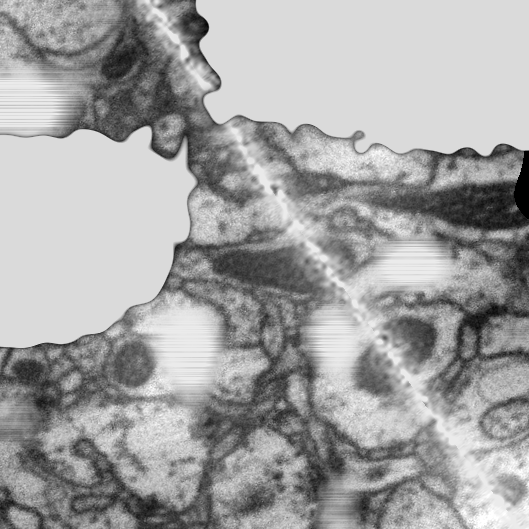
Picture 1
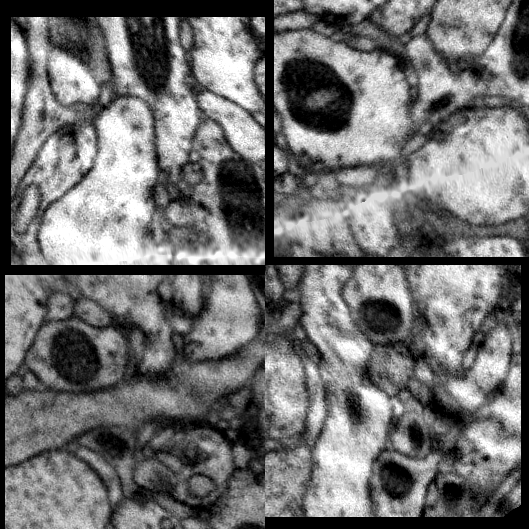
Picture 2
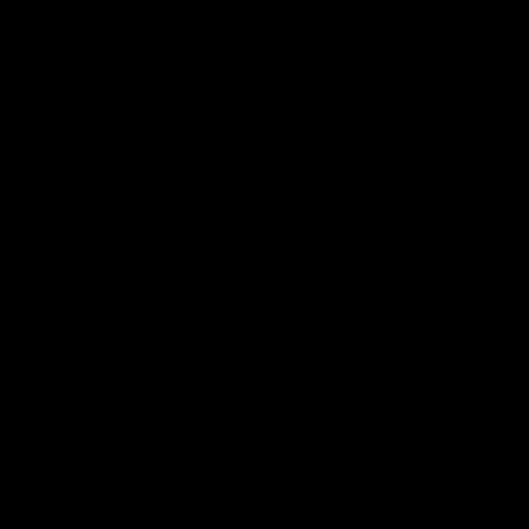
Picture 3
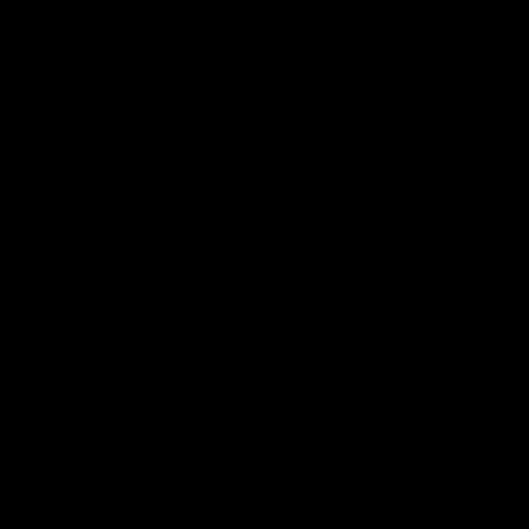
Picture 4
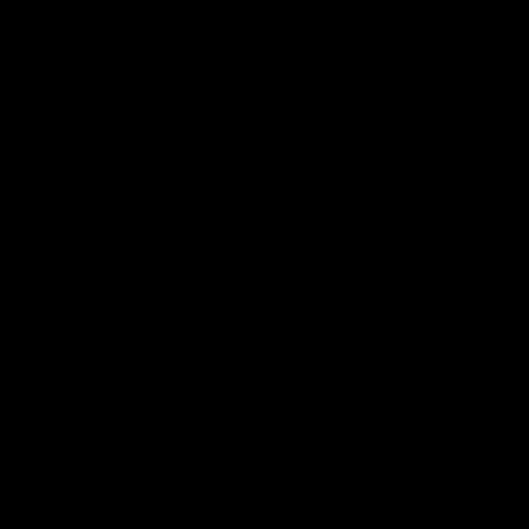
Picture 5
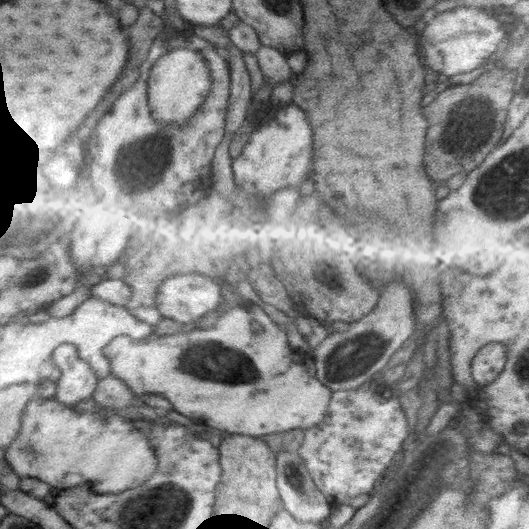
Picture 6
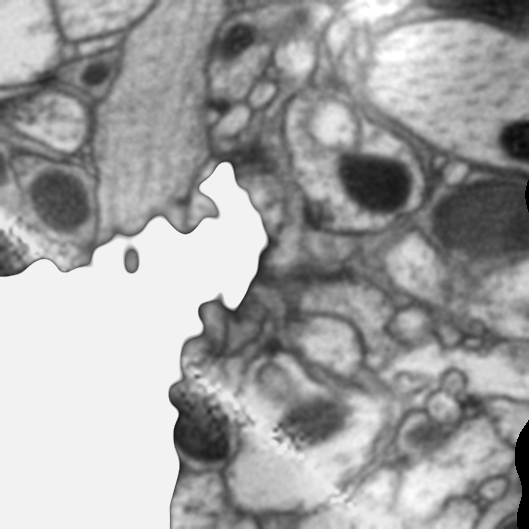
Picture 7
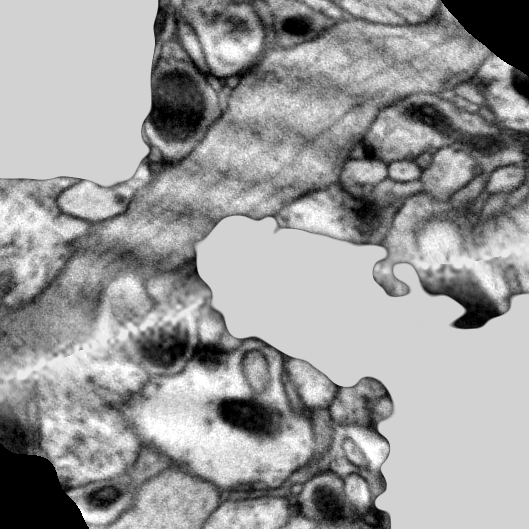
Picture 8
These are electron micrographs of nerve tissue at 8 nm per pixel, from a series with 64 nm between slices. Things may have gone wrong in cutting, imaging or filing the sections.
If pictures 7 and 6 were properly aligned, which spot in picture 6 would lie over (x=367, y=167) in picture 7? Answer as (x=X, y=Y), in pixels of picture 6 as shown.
(x=149, y=142)

